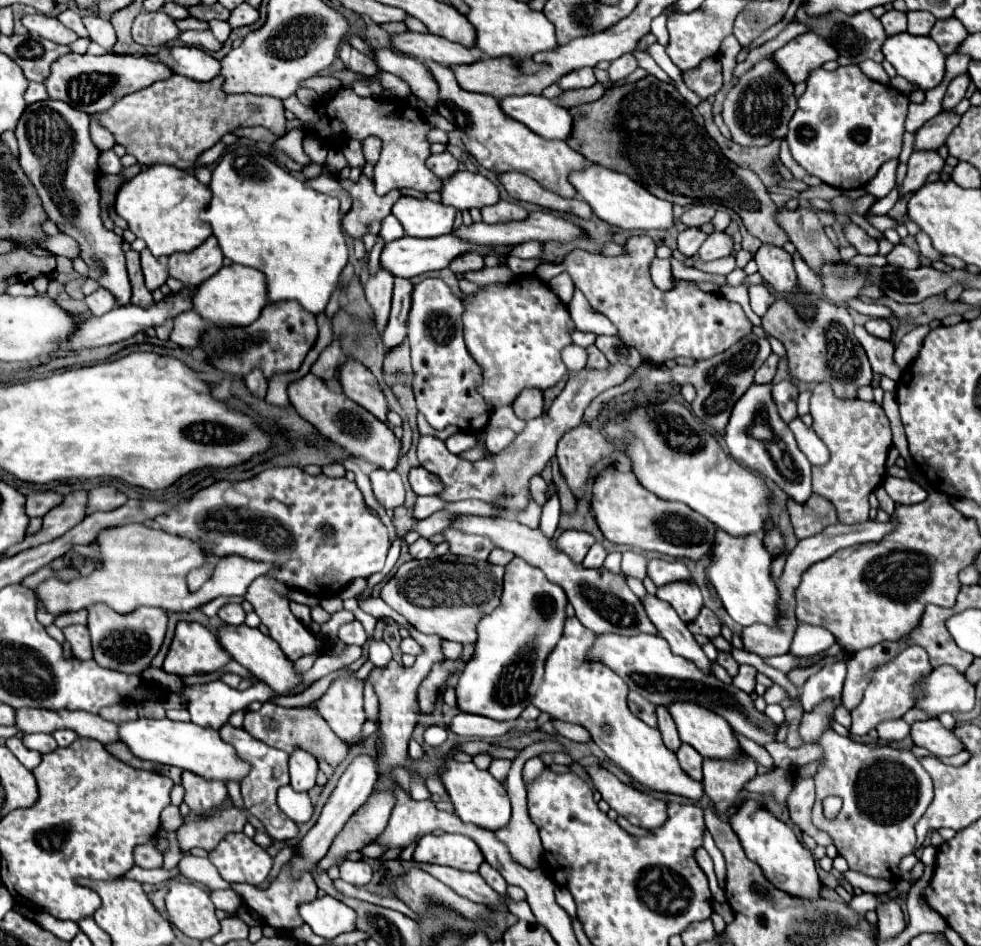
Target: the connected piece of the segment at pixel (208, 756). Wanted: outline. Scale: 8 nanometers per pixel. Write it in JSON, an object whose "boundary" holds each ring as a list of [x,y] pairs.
{"boundary":[[[134,719],[134,721],[122,723],[118,727],[118,735],[120,735],[120,741],[128,745],[134,757],[146,759],[152,763],[174,765],[174,767],[192,771],[204,779],[240,781],[248,773],[248,763],[236,759],[234,747],[224,743],[218,731],[202,729],[192,721],[182,723],[182,721],[170,721],[170,719]]]}

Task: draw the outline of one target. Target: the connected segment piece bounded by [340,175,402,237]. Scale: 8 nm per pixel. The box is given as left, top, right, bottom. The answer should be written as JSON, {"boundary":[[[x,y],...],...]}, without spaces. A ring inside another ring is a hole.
{"boundary":[[[360,175],[358,183],[350,179],[340,181],[340,185],[352,195],[352,209],[342,219],[342,227],[352,237],[364,237],[366,233],[380,233],[380,225],[384,217],[390,215],[392,205],[402,197],[400,191],[390,191],[384,197],[378,197],[374,191],[374,183]]]}

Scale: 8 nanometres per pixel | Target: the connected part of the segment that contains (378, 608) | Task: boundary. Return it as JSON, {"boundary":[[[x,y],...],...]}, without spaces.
{"boundary":[[[370,597],[370,599],[362,601],[360,609],[362,609],[362,611],[366,611],[366,613],[370,613],[370,615],[372,615],[372,617],[376,617],[376,619],[384,619],[384,617],[388,617],[388,619],[394,619],[394,621],[403,626],[411,626],[403,616],[394,611],[394,609],[390,609],[382,599],[374,599],[374,597]]]}

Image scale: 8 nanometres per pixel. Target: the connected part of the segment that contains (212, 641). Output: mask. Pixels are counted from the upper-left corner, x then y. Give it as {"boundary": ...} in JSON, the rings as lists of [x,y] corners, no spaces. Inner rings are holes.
{"boundary":[[[180,621],[162,669],[180,677],[206,675],[222,669],[228,661],[230,655],[216,643],[216,637],[208,627]]]}

